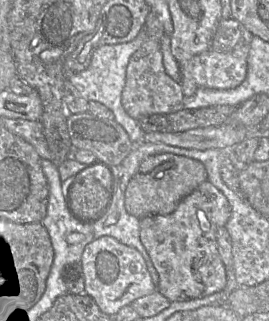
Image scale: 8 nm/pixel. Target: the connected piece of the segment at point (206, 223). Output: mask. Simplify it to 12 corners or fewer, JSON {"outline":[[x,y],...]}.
{"outline":[[204,181],[140,240],[170,302],[227,284],[216,233],[231,216]]}

